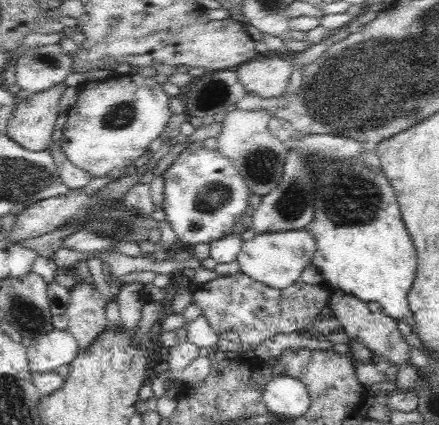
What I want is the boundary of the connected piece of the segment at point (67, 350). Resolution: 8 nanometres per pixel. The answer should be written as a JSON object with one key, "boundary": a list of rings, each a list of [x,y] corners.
{"boundary":[[[54,329],[32,341],[27,348],[29,370],[32,374],[44,374],[75,360],[80,354],[77,341],[69,329]]]}

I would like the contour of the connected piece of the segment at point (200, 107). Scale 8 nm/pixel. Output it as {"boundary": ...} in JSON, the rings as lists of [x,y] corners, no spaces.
{"boundary":[[[233,69],[215,70],[204,72],[199,77],[194,77],[183,91],[185,113],[188,116],[214,116],[221,121],[227,112],[235,109],[236,103],[247,96],[244,85],[237,79],[236,71]]]}

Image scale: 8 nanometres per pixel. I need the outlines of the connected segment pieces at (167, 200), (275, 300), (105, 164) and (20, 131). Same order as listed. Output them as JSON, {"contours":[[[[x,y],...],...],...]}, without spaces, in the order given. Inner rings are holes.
{"contours":[[[[184,149],[163,173],[165,218],[185,247],[215,243],[232,236],[234,222],[244,214],[251,189],[235,164],[216,149]]],[[[240,272],[233,276],[214,278],[206,284],[196,286],[194,302],[216,334],[236,332],[243,351],[254,351],[262,342],[277,334],[292,334],[302,328],[316,333],[315,320],[328,305],[329,294],[332,292],[332,287],[324,281],[319,285],[299,281],[289,288],[277,290],[265,287]]],[[[137,73],[87,82],[79,91],[76,104],[67,112],[67,121],[59,140],[62,150],[70,163],[88,171],[92,177],[120,178],[124,169],[139,159],[151,142],[161,136],[172,116],[169,102],[170,96],[160,83],[153,77]]],[[[64,83],[39,93],[33,93],[30,98],[19,100],[7,122],[10,139],[20,144],[20,147],[32,151],[47,150],[53,141],[52,132],[59,116],[59,100],[64,90]]]]}

